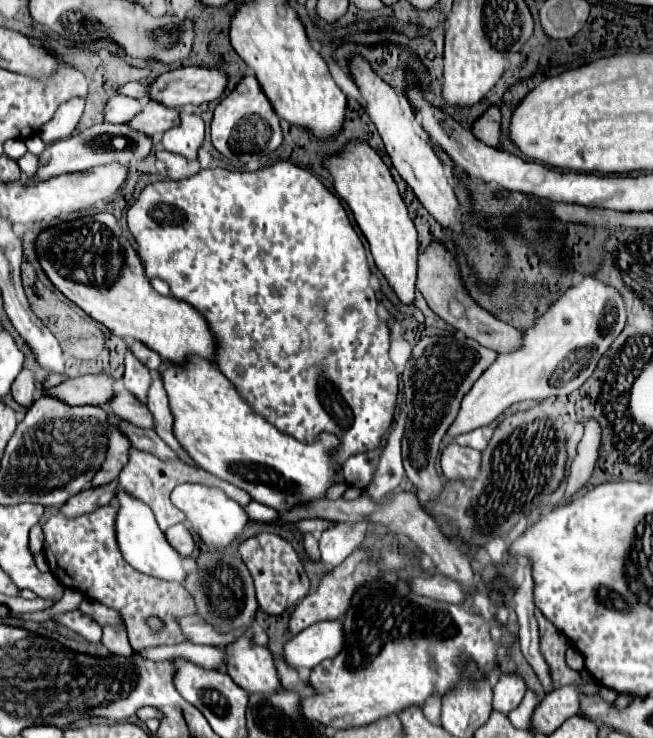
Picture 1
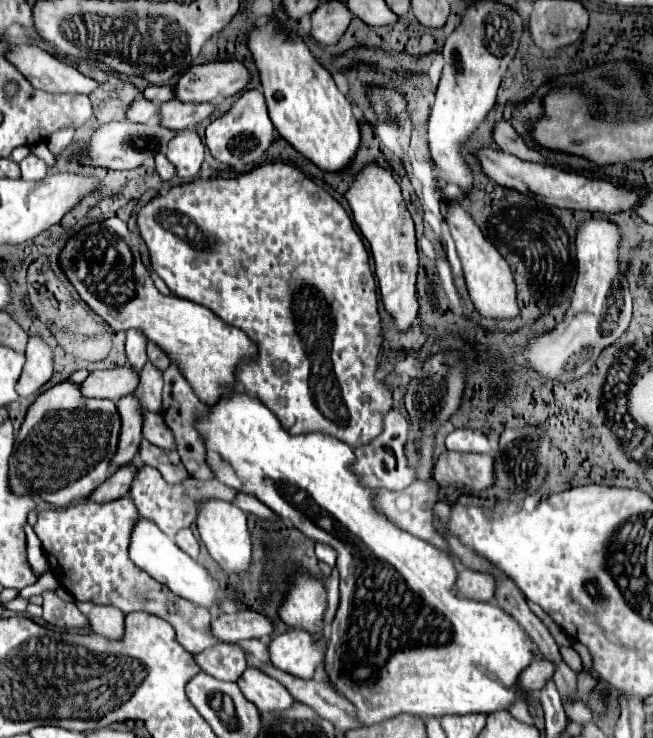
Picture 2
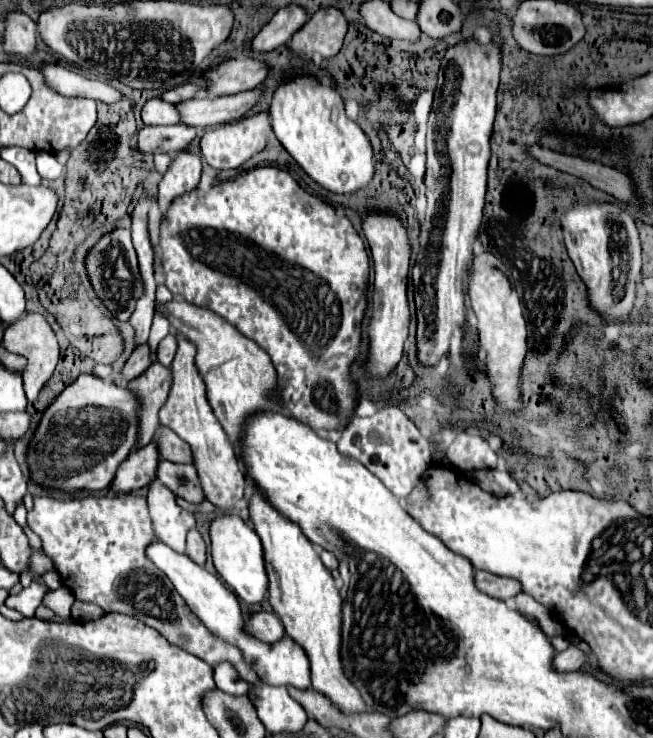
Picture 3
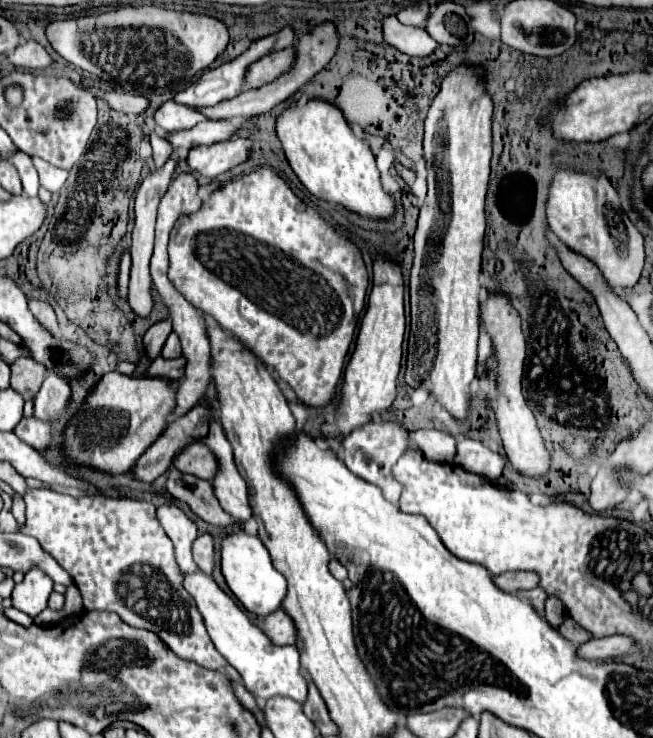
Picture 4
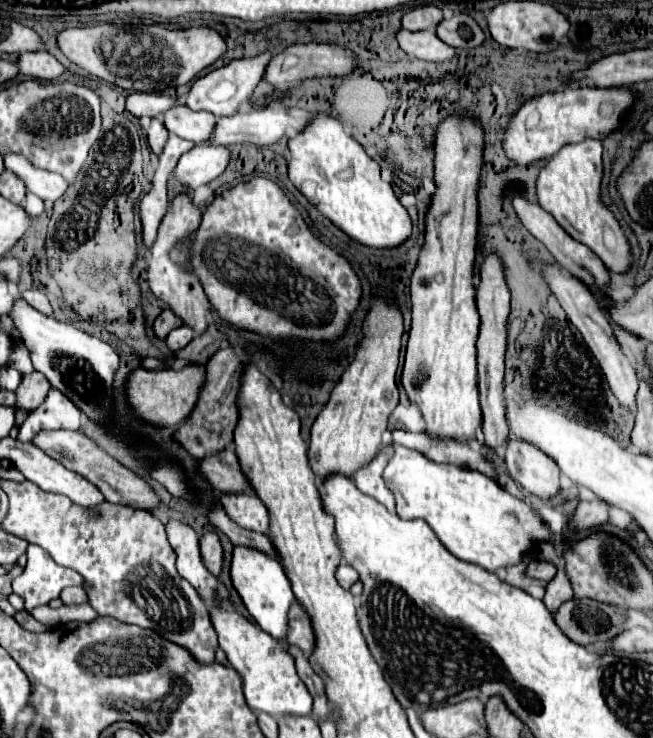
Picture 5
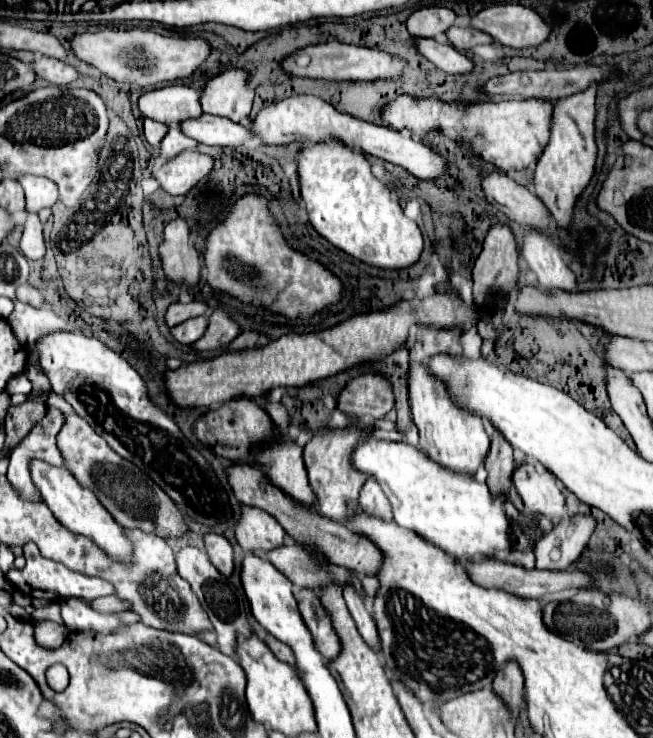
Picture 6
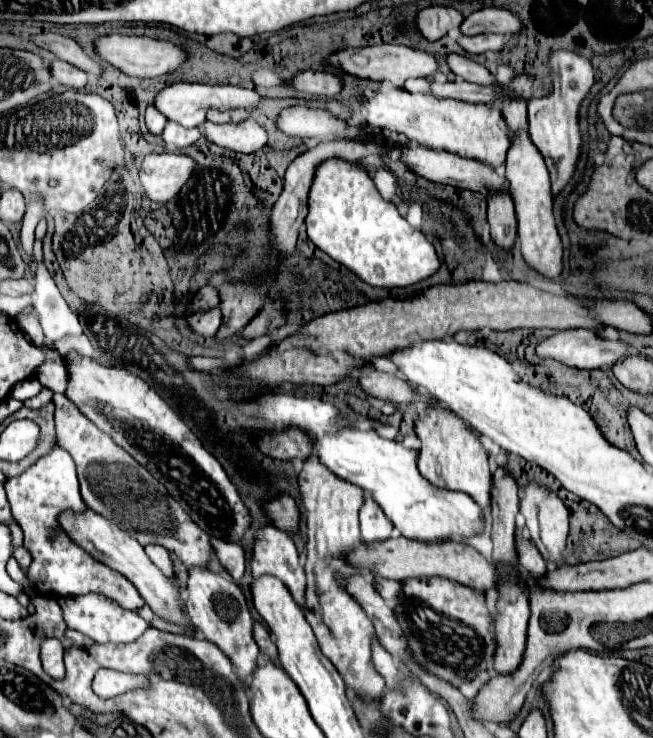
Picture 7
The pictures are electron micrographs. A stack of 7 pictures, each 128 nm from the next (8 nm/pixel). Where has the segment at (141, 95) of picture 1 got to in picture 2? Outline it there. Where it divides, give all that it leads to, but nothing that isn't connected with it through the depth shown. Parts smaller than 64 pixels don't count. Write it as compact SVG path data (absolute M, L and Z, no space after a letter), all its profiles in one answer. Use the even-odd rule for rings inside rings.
M148 86L144 90L144 98L162 104L162 102L168 102L174 98L174 90L170 86Z

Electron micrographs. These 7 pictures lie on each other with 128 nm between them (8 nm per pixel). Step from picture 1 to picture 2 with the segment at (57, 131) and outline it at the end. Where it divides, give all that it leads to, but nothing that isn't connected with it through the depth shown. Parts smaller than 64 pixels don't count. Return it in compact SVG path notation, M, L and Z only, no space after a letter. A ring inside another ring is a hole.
M60 130L60 132L56 132L56 134L52 134L50 138L48 138L48 148L50 148L50 152L54 154L54 156L60 156L68 146L70 146L70 142L72 142L72 130L68 132L64 132L64 130Z

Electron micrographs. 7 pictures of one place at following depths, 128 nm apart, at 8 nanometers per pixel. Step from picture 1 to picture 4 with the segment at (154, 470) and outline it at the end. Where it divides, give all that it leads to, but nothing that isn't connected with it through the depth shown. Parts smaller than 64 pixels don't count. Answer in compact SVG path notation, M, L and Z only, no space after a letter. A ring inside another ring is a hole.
M170 504L170 506L160 506L158 508L158 520L164 528L164 532L168 534L168 538L174 542L174 554L176 554L176 562L180 566L180 570L186 572L198 572L196 562L192 558L192 542L196 540L196 524L186 518L186 514Z

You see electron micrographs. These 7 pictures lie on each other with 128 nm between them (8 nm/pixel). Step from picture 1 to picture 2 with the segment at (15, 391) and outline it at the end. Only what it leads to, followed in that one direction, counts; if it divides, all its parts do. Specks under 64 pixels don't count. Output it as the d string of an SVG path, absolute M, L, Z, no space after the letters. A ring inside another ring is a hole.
M30 336L26 344L26 364L16 384L20 396L36 394L54 374L54 352L52 348L40 338Z

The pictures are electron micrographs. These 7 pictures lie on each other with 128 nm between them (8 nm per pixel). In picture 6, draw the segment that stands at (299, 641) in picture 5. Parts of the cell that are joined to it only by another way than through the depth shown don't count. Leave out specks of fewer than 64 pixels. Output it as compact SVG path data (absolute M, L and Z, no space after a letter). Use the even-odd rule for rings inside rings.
M310 588L298 590L294 596L298 600L302 618L314 636L314 644L316 644L318 652L326 660L334 660L336 656L340 656L342 642L340 642L340 636L336 634L330 614L326 612L326 608L320 602L320 596Z

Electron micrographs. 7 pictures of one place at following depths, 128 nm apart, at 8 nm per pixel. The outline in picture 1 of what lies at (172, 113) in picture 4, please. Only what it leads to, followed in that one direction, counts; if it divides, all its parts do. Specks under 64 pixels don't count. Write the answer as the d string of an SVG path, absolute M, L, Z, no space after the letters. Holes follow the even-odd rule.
M114 96L106 104L106 120L112 124L128 122L128 120L132 120L132 116L136 116L136 112L140 112L140 108L144 108L144 102L140 102L136 98Z

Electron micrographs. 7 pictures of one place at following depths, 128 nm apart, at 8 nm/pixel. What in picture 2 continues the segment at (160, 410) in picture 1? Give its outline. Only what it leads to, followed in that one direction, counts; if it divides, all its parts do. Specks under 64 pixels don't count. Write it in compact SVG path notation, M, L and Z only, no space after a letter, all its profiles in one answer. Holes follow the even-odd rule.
M150 360L140 370L140 384L136 388L136 394L142 396L142 402L144 402L144 406L148 410L160 414L160 404L162 404L162 372Z

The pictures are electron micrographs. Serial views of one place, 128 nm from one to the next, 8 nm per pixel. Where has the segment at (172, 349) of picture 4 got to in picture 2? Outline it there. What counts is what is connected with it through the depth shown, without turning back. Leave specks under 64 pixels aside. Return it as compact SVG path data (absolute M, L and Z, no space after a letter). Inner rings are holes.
M148 342L148 358L152 360L152 364L160 370L166 370L170 366L170 356L158 346L158 344L152 344Z

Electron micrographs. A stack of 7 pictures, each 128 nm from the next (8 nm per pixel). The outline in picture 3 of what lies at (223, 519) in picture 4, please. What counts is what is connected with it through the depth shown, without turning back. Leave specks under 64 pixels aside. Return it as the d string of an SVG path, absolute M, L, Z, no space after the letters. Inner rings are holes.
M160 460L158 480L186 502L202 504L206 500L204 490L200 488L200 478L196 476L196 468L190 464L174 464L168 460Z

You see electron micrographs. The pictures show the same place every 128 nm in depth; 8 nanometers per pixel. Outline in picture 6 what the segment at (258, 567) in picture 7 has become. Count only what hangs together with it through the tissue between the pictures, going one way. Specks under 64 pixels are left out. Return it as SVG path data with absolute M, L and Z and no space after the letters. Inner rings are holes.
M242 506L242 516L236 526L236 540L246 554L278 550L286 544L286 532L268 512Z

